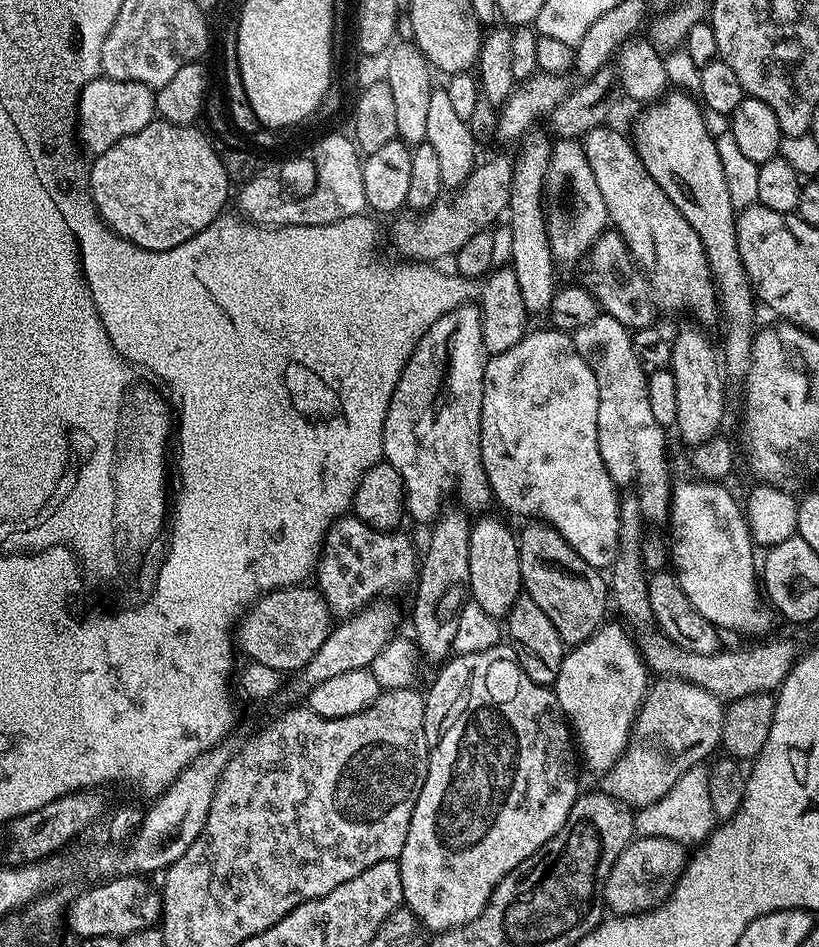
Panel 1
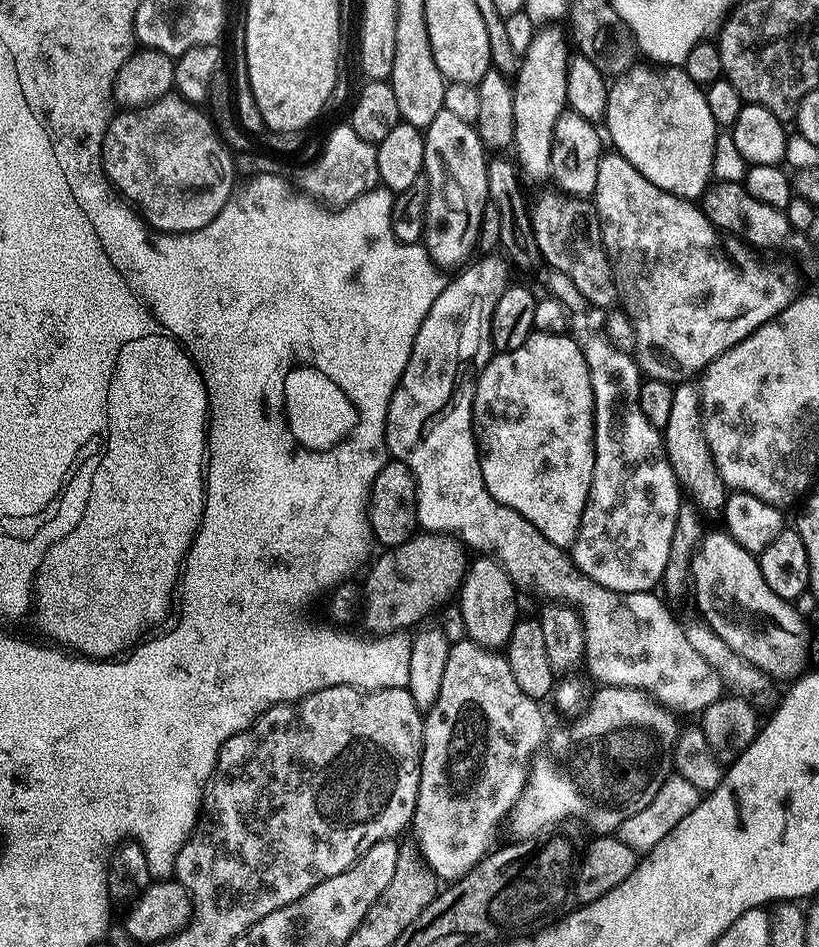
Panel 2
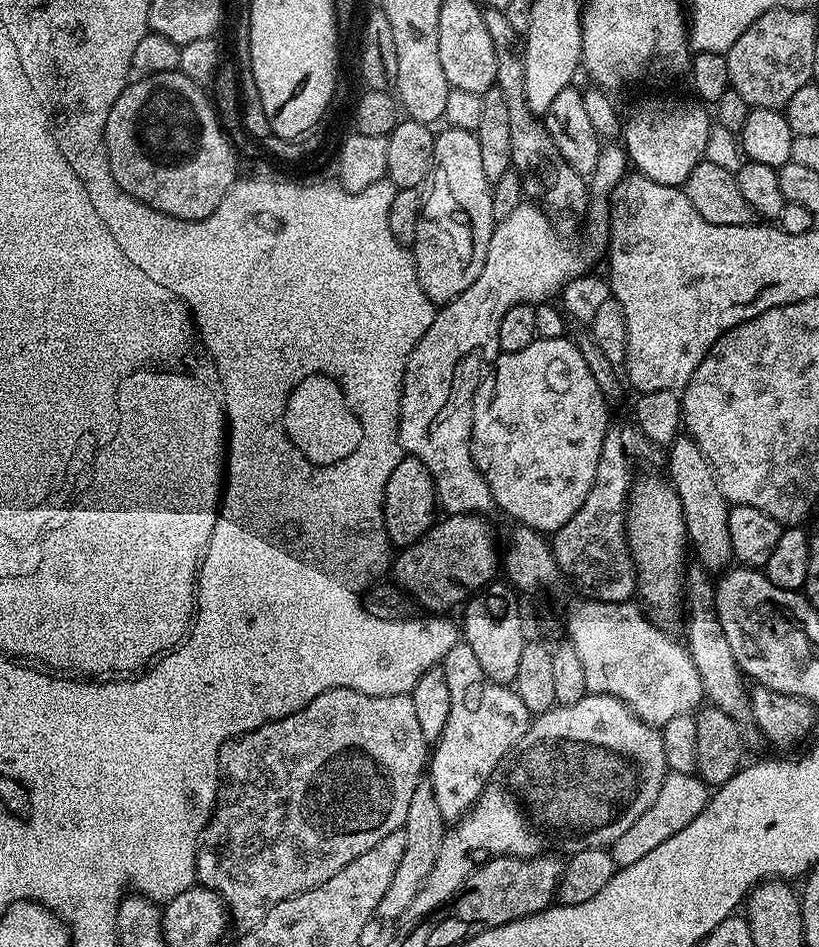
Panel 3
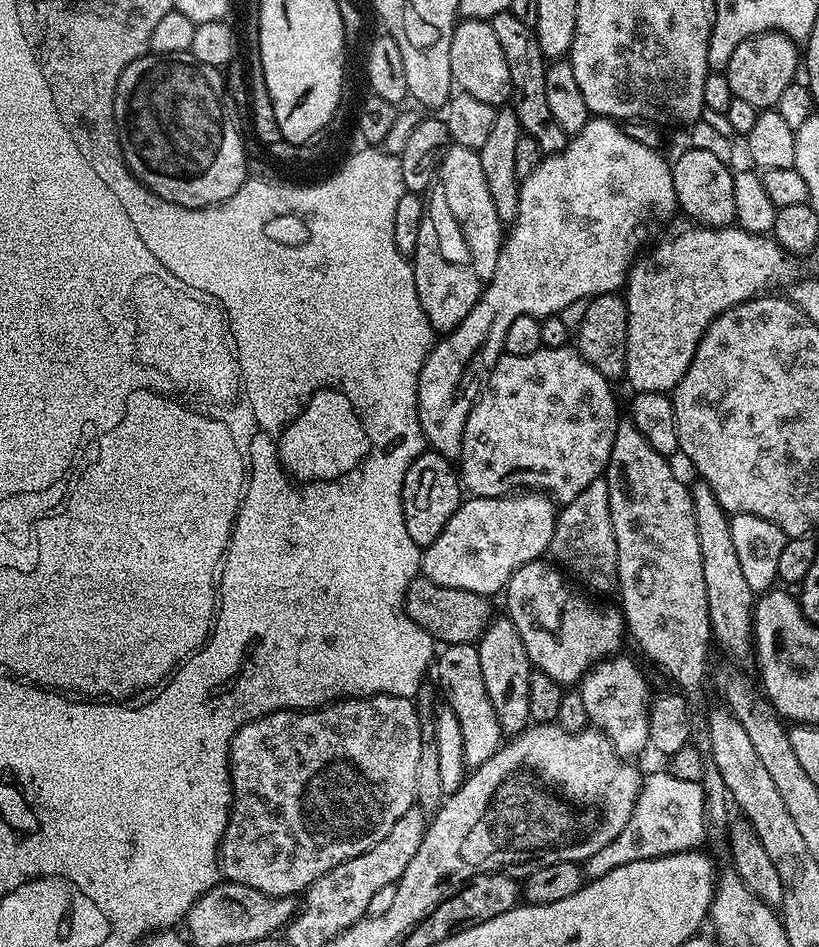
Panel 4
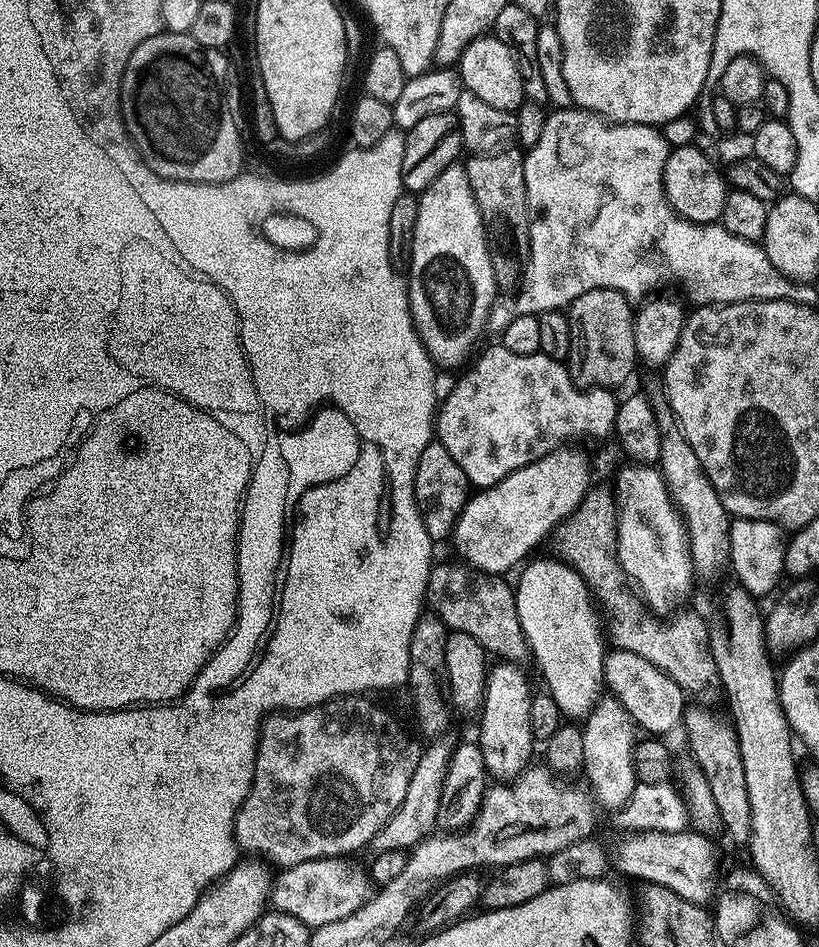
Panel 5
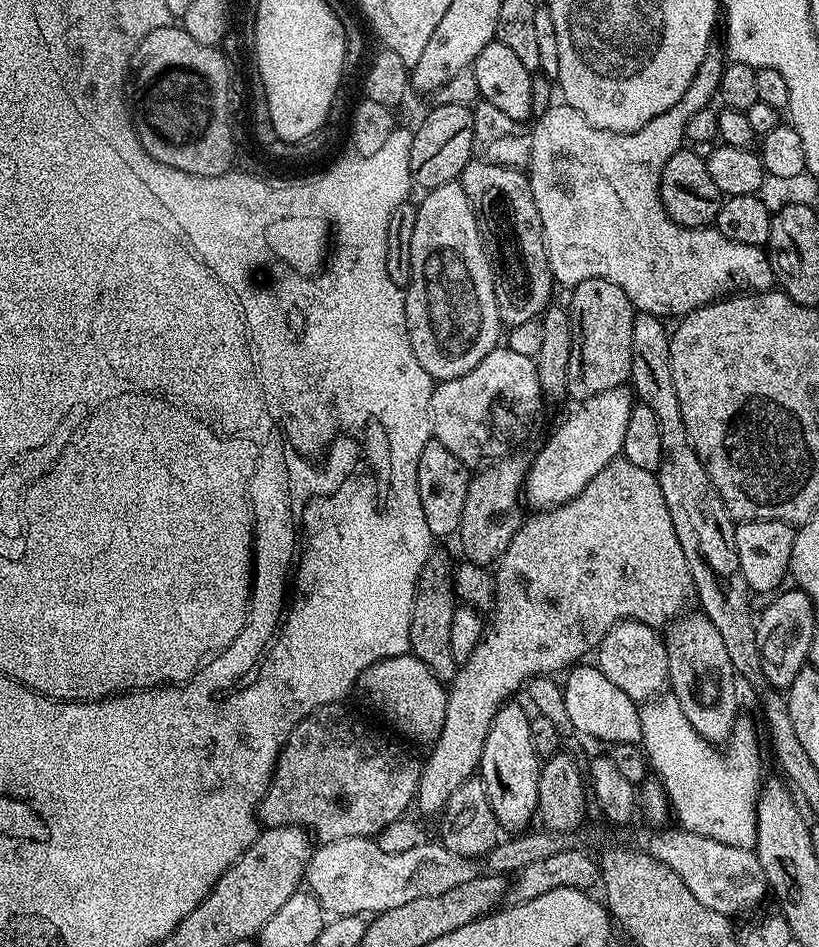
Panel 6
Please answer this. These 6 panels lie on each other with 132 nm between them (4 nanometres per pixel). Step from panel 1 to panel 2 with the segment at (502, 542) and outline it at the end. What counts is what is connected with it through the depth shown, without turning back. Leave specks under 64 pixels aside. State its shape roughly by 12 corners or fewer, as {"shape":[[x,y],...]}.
{"shape":[[491,555],[458,589],[463,635],[503,649],[518,619],[517,585]]}

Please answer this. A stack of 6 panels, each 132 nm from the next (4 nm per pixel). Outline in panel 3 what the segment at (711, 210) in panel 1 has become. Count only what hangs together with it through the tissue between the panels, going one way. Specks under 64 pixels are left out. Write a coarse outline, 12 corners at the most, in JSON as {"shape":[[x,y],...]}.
{"shape":[[644,100],[623,117],[639,175],[683,186],[714,124],[692,100]]}

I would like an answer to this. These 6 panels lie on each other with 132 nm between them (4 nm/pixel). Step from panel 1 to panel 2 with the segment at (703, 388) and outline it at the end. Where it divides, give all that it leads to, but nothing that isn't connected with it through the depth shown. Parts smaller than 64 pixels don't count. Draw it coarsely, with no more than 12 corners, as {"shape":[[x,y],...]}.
{"shape":[[672,389],[664,449],[697,509],[723,509],[726,489],[704,433],[700,390]]}

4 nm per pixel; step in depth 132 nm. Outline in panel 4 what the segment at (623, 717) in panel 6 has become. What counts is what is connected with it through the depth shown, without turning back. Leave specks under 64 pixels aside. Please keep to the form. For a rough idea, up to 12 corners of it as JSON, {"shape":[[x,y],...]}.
{"shape":[[557,565],[504,591],[533,667],[565,686],[617,655],[627,624]]}

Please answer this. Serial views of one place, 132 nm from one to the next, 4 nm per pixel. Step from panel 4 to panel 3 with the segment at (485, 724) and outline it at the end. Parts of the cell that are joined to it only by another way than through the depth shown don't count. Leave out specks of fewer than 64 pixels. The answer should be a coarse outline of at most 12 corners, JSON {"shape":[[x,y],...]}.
{"shape":[[458,643],[427,779],[446,822],[475,808],[530,713]]}

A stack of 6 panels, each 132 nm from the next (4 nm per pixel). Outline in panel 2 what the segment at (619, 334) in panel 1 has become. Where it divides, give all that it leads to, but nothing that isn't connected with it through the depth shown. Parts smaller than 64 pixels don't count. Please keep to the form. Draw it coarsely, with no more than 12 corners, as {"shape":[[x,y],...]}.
{"shape":[[603,334],[582,347],[596,457],[570,555],[606,590],[663,581],[680,481]]}

